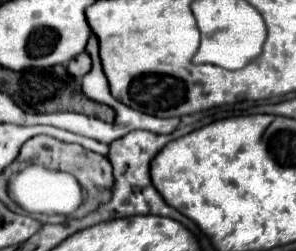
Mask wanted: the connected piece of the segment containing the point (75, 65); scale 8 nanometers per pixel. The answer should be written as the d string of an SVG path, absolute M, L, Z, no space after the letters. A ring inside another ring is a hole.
M83 52L83 54L79 54L77 58L73 58L65 68L67 68L67 72L69 72L71 76L81 78L81 76L85 76L85 74L89 72L89 68L91 68L91 58L89 58L87 52Z

